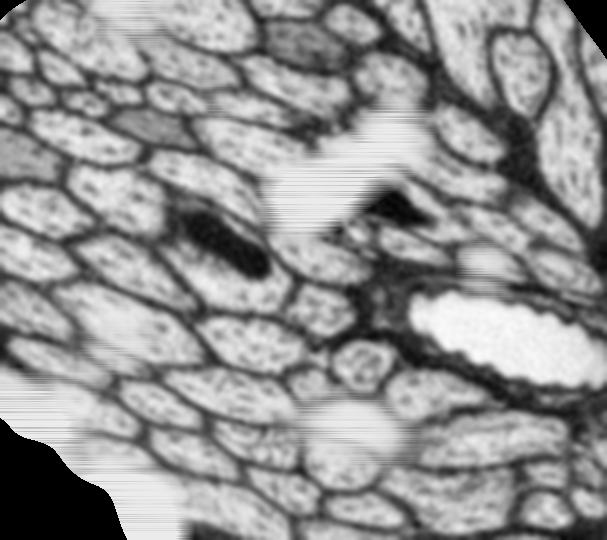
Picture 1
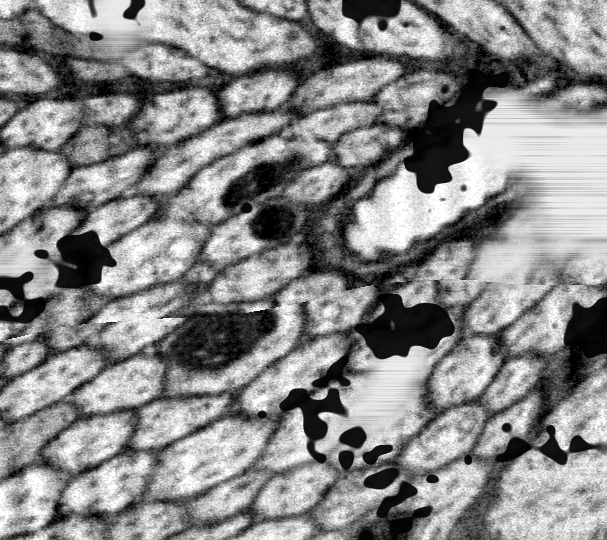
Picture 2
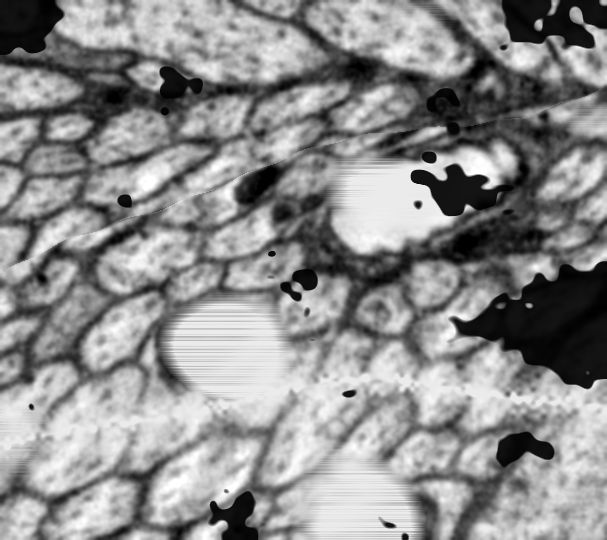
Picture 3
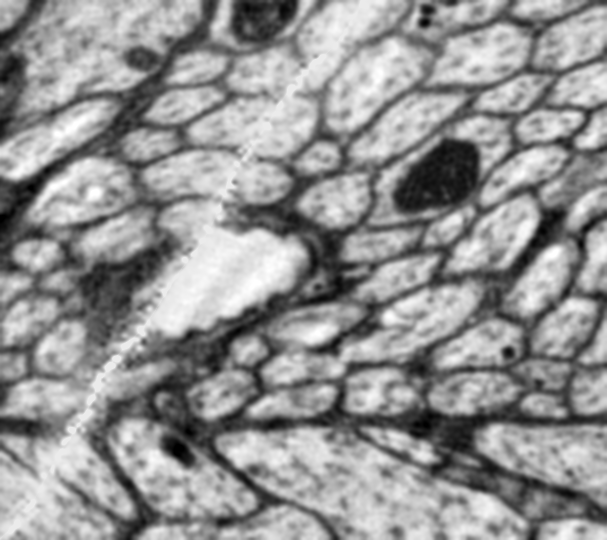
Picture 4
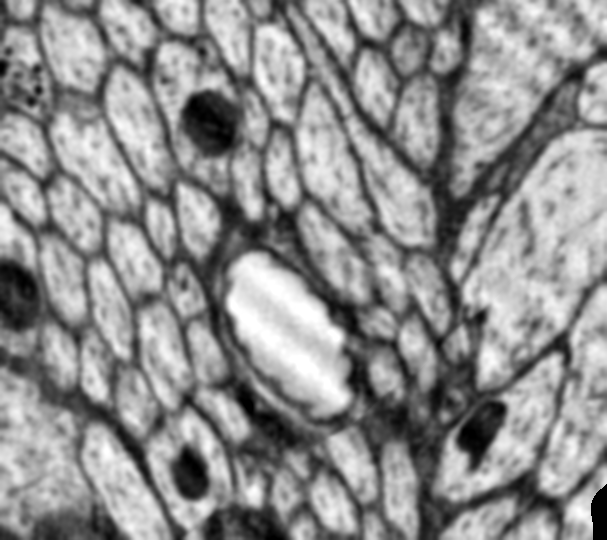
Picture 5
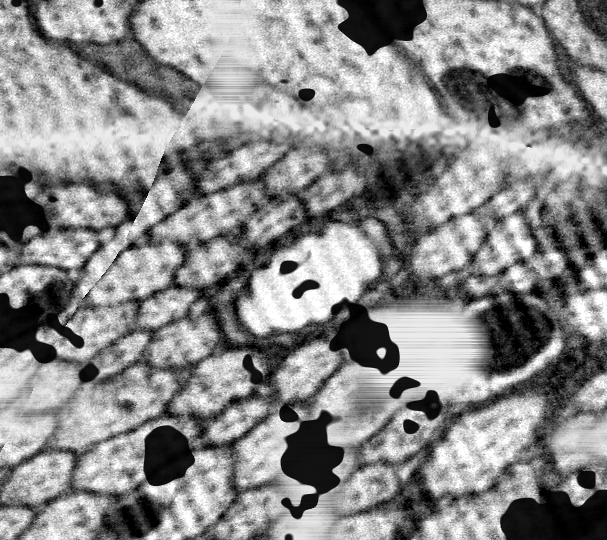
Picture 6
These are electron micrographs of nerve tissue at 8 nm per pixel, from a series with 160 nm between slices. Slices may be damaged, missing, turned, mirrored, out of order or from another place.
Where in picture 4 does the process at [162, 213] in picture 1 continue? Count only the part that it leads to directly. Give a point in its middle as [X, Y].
[542, 123]

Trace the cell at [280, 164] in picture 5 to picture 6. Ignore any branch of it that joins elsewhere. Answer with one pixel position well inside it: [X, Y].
[172, 304]

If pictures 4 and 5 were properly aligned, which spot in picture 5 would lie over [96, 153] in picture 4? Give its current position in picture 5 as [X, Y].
[166, 485]

